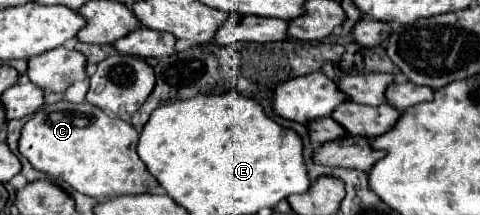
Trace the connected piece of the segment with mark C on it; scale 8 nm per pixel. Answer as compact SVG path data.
M58 101L52 105L42 105L22 127L22 137L18 141L18 151L24 155L36 171L42 171L46 175L58 177L66 181L72 189L78 193L84 193L94 199L106 199L112 195L132 195L132 193L148 193L150 189L158 189L156 179L146 171L146 165L140 161L136 153L136 143L138 143L138 131L110 115L100 111L98 107L92 107L90 103L68 103L68 101Z

